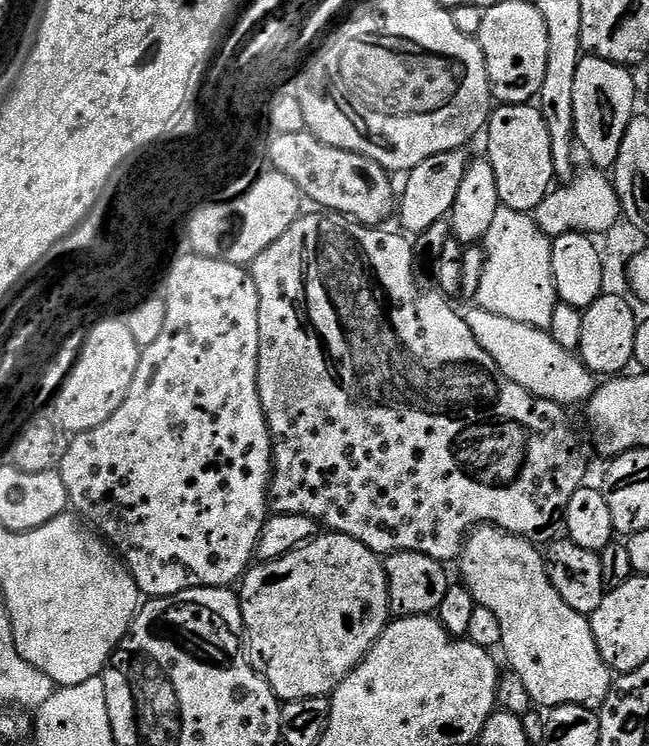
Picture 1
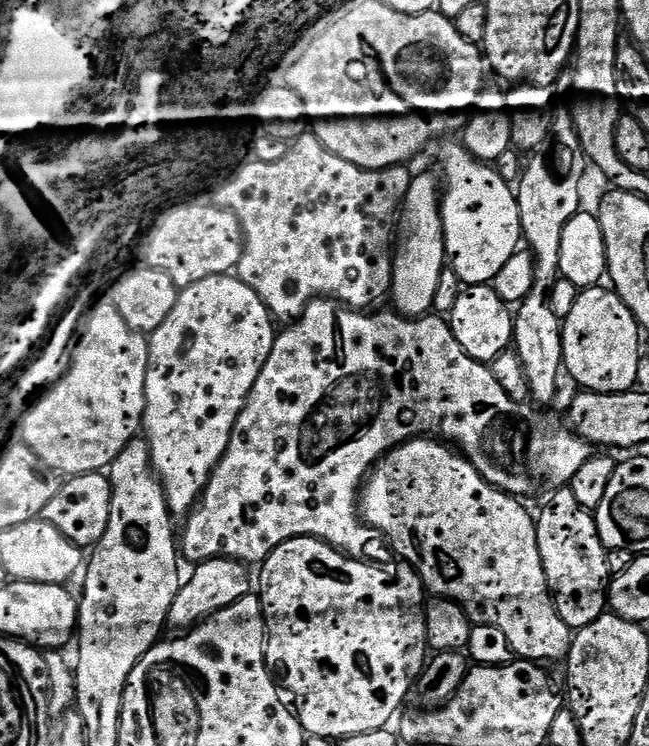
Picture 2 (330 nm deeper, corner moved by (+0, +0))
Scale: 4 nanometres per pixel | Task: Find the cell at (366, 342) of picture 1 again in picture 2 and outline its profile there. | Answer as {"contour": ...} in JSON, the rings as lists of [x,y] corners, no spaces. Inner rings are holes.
{"contour":[[[321,298],[310,301],[298,319],[277,331],[276,341],[270,350],[270,358],[266,358],[258,374],[258,382],[254,382],[248,400],[244,403],[244,409],[240,411],[226,454],[212,471],[203,496],[196,501],[196,507],[186,517],[188,525],[185,526],[184,532],[182,528],[182,556],[185,561],[217,560],[219,556],[225,556],[227,560],[238,560],[245,566],[253,566],[252,564],[260,566],[269,554],[278,550],[278,546],[282,546],[282,542],[303,536],[325,540],[327,544],[343,552],[344,555],[351,556],[353,560],[375,561],[379,557],[376,555],[379,554],[380,547],[385,547],[386,541],[376,529],[364,523],[358,511],[358,501],[366,477],[376,467],[377,462],[407,440],[435,438],[455,446],[478,469],[482,478],[486,478],[486,482],[517,498],[532,496],[547,484],[552,490],[571,485],[574,474],[578,474],[578,470],[582,470],[582,466],[586,466],[586,462],[593,456],[593,445],[572,431],[561,417],[560,421],[554,413],[548,412],[552,410],[541,410],[536,406],[527,408],[529,406],[527,403],[512,400],[510,394],[502,390],[498,378],[494,378],[491,367],[470,358],[470,354],[466,354],[466,350],[458,346],[458,338],[454,338],[451,323],[445,317],[443,320],[440,316],[434,316],[435,314],[427,314],[409,318],[392,310],[375,312],[369,314],[364,310],[347,307],[331,298]]]}

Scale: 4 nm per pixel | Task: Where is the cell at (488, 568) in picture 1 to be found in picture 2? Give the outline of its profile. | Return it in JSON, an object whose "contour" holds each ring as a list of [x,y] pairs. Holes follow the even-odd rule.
{"contour":[[[417,438],[407,440],[404,444],[399,444],[393,448],[382,459],[377,462],[376,467],[372,469],[367,477],[366,483],[362,489],[362,495],[358,501],[358,511],[365,524],[376,529],[385,541],[397,552],[401,561],[413,565],[420,573],[420,579],[424,581],[424,587],[433,597],[447,598],[454,603],[462,605],[464,611],[468,613],[469,620],[473,624],[493,624],[506,634],[510,641],[513,653],[521,660],[534,660],[537,662],[549,662],[548,660],[563,661],[572,648],[573,629],[562,622],[558,614],[556,604],[552,601],[552,594],[548,587],[546,570],[542,566],[542,558],[538,550],[538,538],[536,537],[536,522],[533,513],[528,513],[523,508],[521,501],[517,497],[510,496],[500,488],[495,488],[482,474],[466,459],[455,447],[441,442],[435,438]]]}

